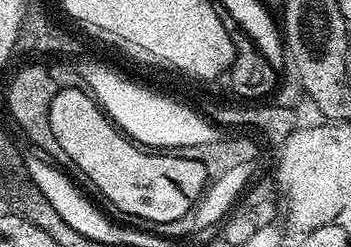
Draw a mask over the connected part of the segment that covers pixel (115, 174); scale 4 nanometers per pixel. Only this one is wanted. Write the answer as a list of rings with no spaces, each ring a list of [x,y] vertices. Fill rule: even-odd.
[[[57,89],[50,108],[54,140],[62,144],[62,152],[70,156],[72,165],[82,168],[82,172],[90,176],[92,183],[100,189],[103,201],[118,204],[118,208],[130,216],[162,222],[186,216],[206,185],[203,164],[175,161],[168,152],[142,152],[131,138],[116,138],[118,130],[108,114],[102,112],[91,97],[84,98],[85,91],[80,90]]]

